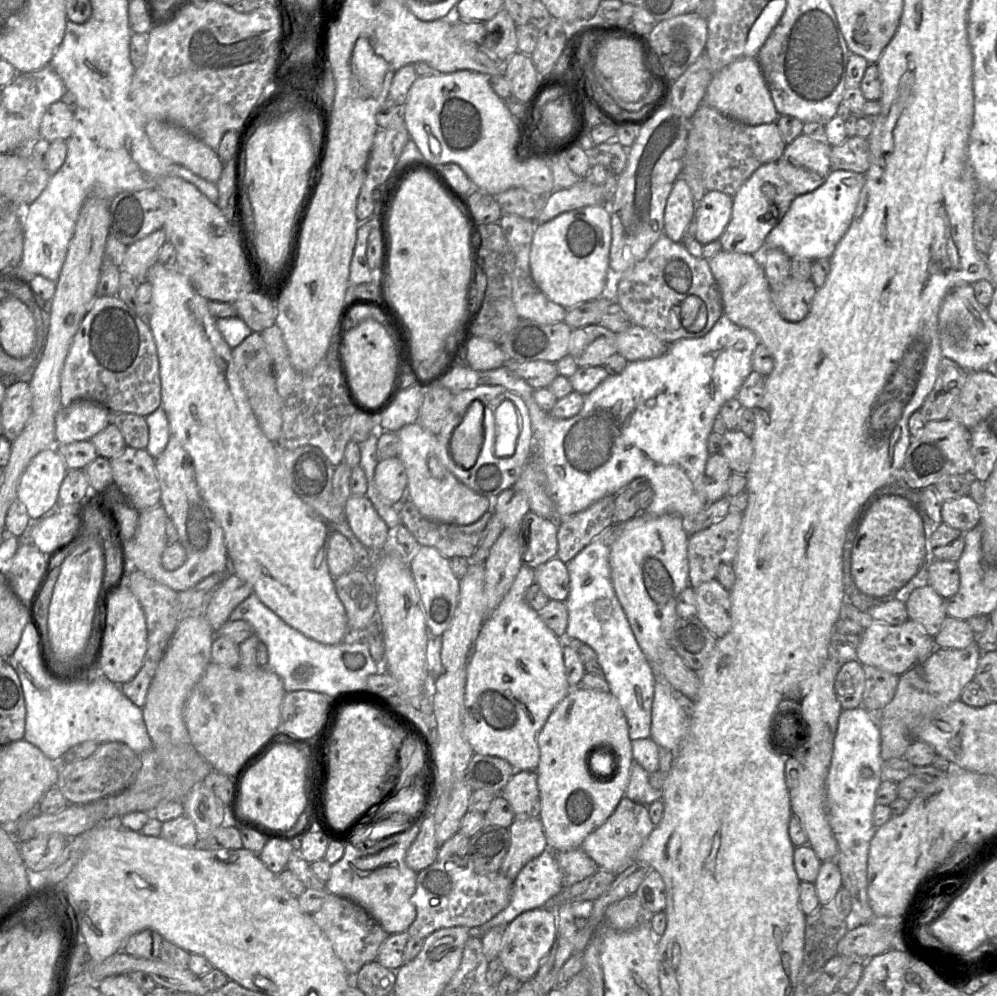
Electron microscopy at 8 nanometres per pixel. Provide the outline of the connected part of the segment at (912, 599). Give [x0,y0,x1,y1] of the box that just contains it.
[905,585,947,637]

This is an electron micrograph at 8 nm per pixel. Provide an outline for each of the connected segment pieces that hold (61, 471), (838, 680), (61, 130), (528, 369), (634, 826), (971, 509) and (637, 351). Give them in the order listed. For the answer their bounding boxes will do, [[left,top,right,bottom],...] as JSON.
[[17,447,67,522],[834,660,865,710],[39,101,74,142],[504,357,559,389],[580,796,654,874],[942,496,980,533],[615,325,670,362]]

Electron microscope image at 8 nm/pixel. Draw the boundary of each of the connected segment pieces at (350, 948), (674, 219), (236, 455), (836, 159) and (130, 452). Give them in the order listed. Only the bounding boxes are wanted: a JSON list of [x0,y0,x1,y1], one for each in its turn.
[[312,893,390,976],[663,178,695,242],[145,262,349,645],[830,135,870,174],[110,446,161,510]]

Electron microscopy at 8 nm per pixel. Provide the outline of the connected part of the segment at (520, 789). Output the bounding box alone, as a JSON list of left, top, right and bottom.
[500,770,541,817]

